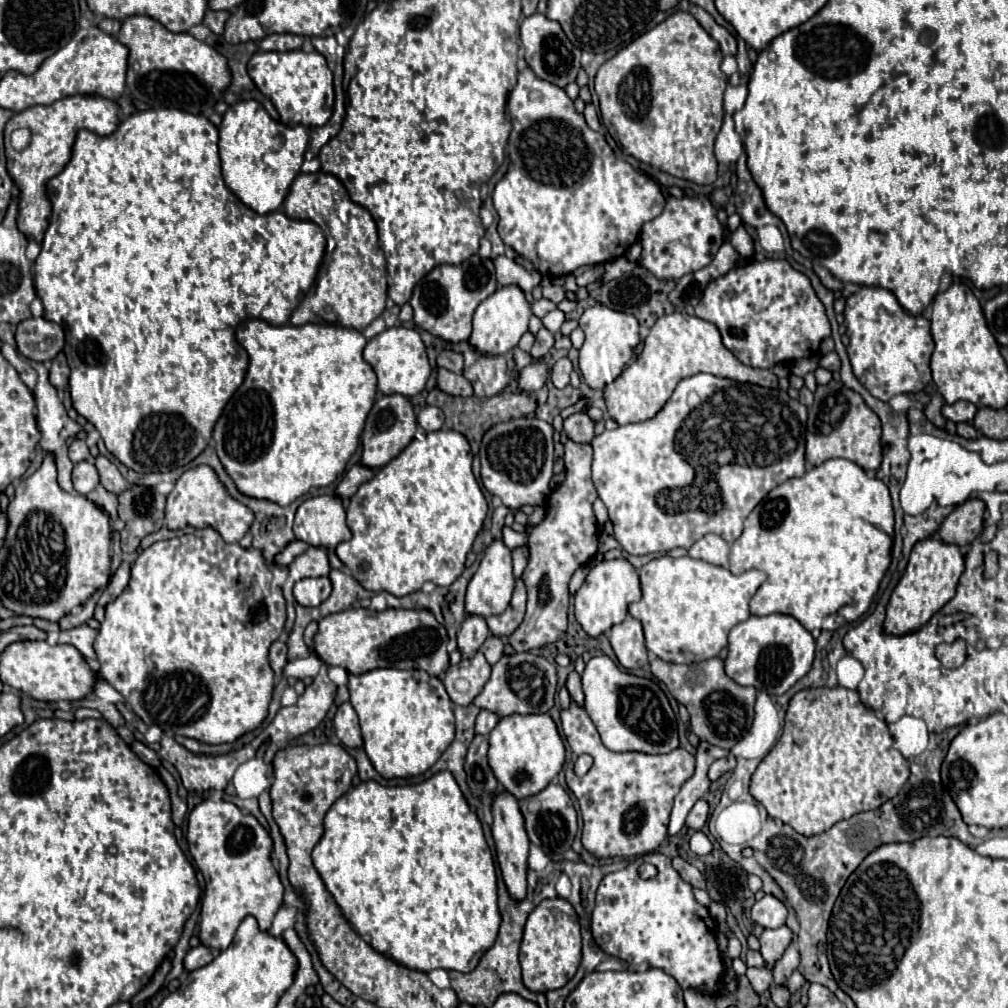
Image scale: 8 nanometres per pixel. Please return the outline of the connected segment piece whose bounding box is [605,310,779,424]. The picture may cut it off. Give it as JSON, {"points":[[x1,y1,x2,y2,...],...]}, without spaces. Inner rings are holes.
{"points":[[677,310,655,322,649,336,645,338,645,348,639,354,639,358,633,364,629,364,611,386,605,386,607,414,617,424,633,424,633,422,649,420,665,406,665,402,671,398,675,386,683,378,699,374,699,372,709,372,719,378,749,382,749,384,757,384,763,388,779,386,773,370,759,370,759,368,741,364,723,346,715,324]]}

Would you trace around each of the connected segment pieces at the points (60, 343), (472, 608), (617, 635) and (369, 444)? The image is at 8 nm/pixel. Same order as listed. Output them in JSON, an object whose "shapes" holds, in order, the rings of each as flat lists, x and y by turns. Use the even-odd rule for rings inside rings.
{"shapes":[[[29,318,29,320,23,320,19,326,17,326,17,332,15,332,15,340,17,340,17,350,29,358,29,360,35,360,35,362,47,362,47,360,53,360,61,350,63,350,65,344,65,332,59,324,55,322,49,322,45,318],[51,336,53,338,53,346,45,352,41,352,37,348,37,344]],[[495,540,487,548,485,556,481,558,481,564,479,564,475,576,471,578,471,582,467,586,465,614,469,614,469,616,477,614,477,616,483,616,483,618,501,614,511,602,513,588,515,588,515,578,513,578,513,568,511,568,511,550,501,540]],[[627,616,621,624,611,628,611,634,607,634,613,652,619,660,619,664,625,670,643,668,649,662,649,652,645,648,645,638,641,630,641,622,633,616]],[[401,394,381,396,373,404,373,408,367,416,363,434,361,434,361,444,363,444,361,464,371,470,383,468,391,458,395,458,413,440,415,432,417,432,417,418,415,418,415,410,413,410,411,402]]]}

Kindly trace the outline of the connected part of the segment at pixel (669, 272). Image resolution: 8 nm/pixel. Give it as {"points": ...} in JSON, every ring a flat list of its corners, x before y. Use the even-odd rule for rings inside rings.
{"points":[[707,196,667,198,659,218,647,222,641,230,641,258,639,264,659,280,679,280,681,276,701,270,711,264,717,250,725,242,725,228,717,220,717,210]]}

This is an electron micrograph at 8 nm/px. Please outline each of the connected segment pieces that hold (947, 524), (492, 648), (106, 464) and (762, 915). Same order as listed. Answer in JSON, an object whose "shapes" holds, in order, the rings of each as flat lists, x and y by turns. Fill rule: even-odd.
{"shapes":[[[967,500,959,504,941,524,939,536,945,544,955,544,961,550,967,550,967,546,979,536,983,528,983,512,985,506,981,500]],[[489,636,483,646,481,646,481,654,487,658,487,662,493,666,495,662,499,662,499,658,503,658,503,648,505,648,505,642,501,638,495,638,495,636]],[[99,456,99,458,95,460,95,466,97,466,97,472,99,472,99,476,101,476,101,484,105,486,105,490,113,492,115,496,119,496,121,492,133,488,133,484,129,484,129,482,121,476,121,472,117,470,117,466,111,464,105,456]],[[765,894,761,900,757,900,751,908,751,918,761,924,763,928,779,928,787,920,787,908,781,900,777,900,771,894]]]}

